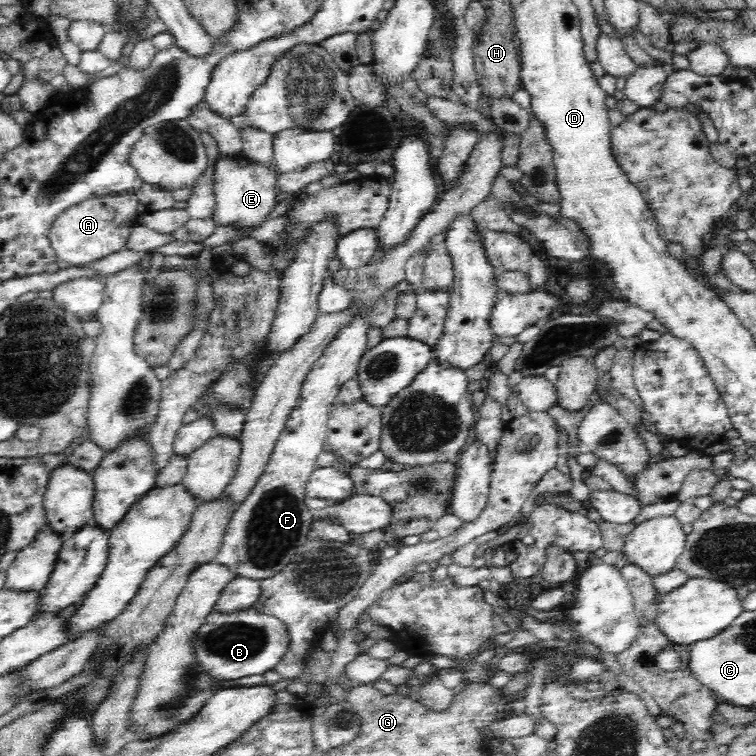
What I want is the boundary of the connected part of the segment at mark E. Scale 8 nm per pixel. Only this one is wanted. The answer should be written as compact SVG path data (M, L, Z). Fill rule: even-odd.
M220 158L214 176L215 206L212 218L218 227L232 227L234 231L254 230L260 228L276 208L277 200L276 182L277 174L260 168L258 164L251 164L244 160L233 162Z

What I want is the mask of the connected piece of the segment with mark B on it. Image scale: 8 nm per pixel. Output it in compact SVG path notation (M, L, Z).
M256 606L247 610L220 613L213 611L210 614L206 626L202 628L200 636L198 636L198 660L202 662L202 667L210 676L218 680L240 680L240 678L248 676L262 676L269 670L275 670L278 664L282 663L286 658L286 654L290 650L292 637L290 637L290 629L282 620L275 616L268 615L258 609Z

